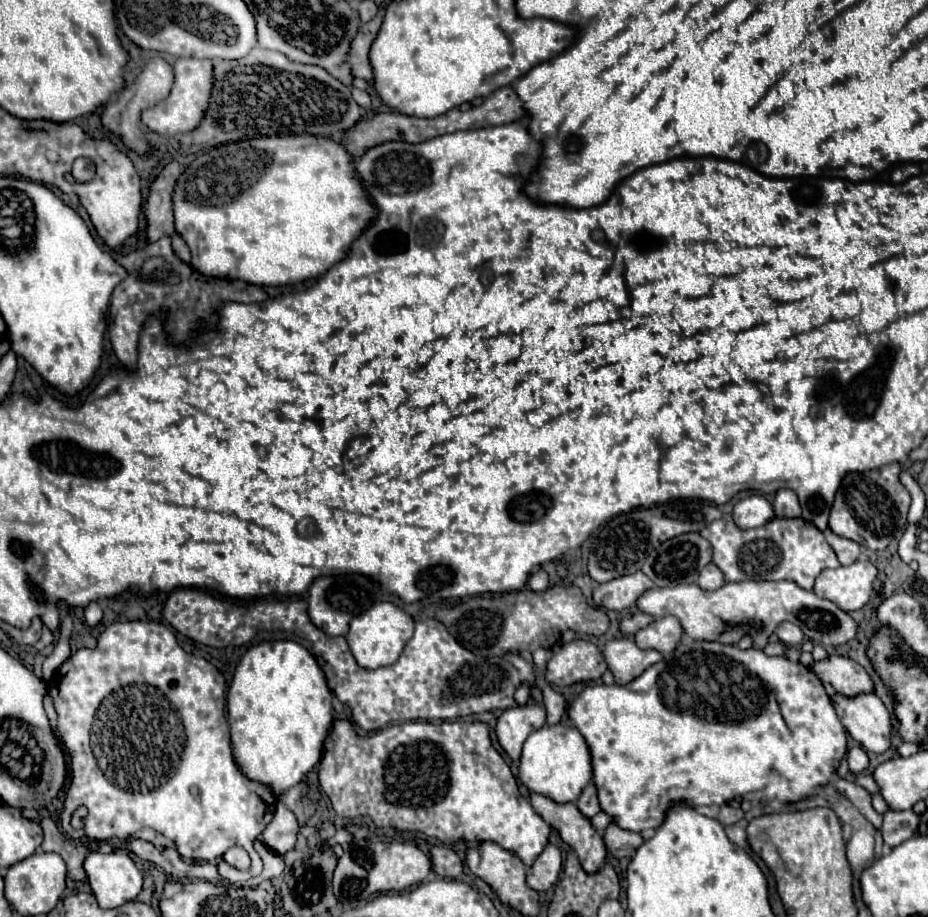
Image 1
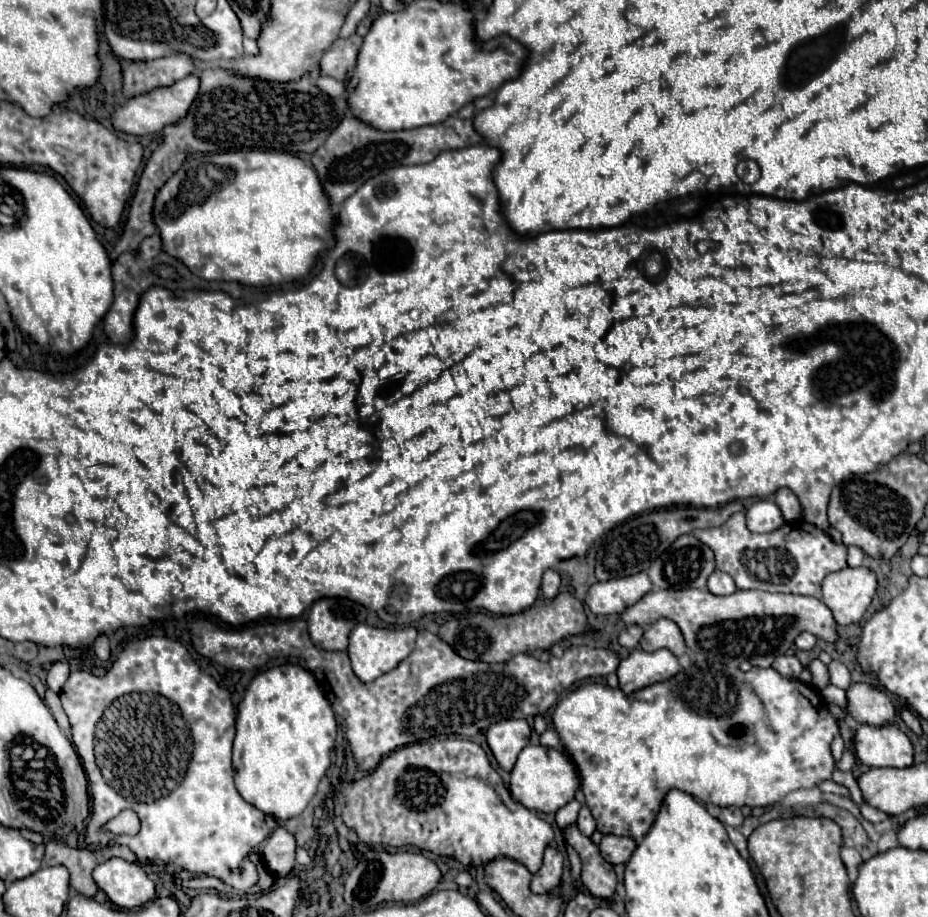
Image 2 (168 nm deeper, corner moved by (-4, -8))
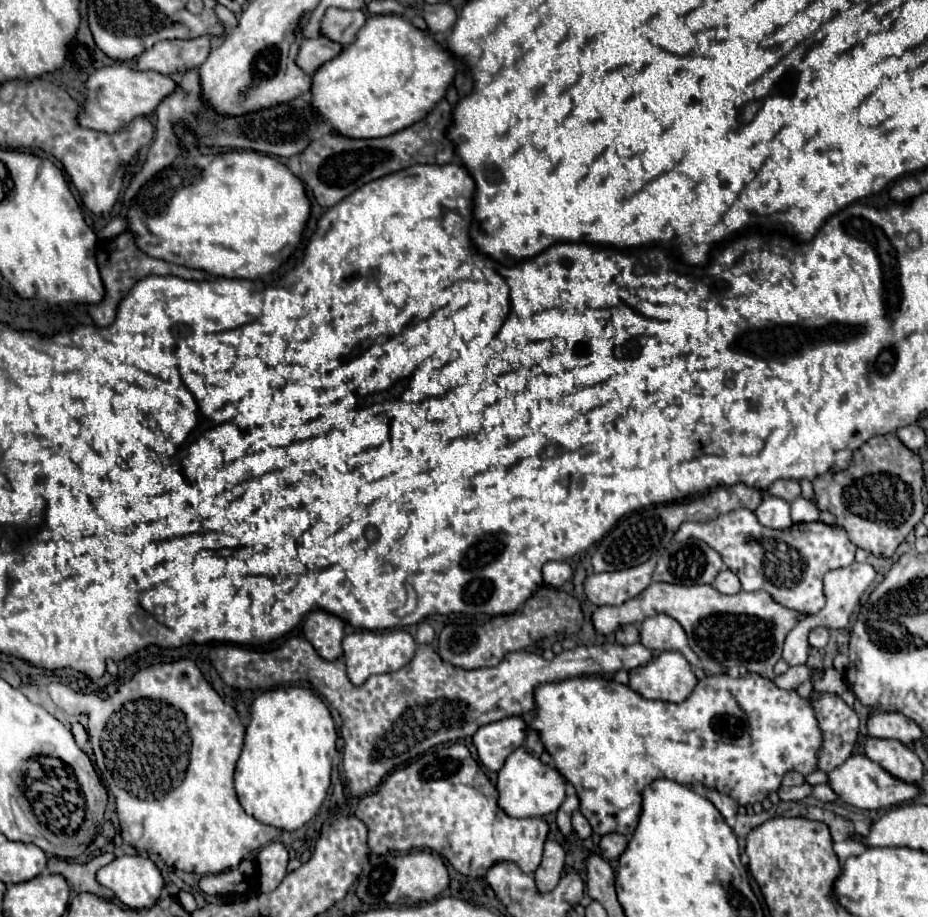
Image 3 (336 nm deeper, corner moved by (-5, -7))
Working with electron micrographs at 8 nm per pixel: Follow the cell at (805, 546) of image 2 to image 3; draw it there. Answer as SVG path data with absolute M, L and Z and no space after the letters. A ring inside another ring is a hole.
M736 509L708 523L688 523L676 535L676 539L684 537L696 537L716 549L726 567L740 579L744 591L764 589L782 605L806 613L816 613L824 607L824 573L850 565L856 551L846 531L840 531L834 525L814 521L776 531L760 525L750 509Z

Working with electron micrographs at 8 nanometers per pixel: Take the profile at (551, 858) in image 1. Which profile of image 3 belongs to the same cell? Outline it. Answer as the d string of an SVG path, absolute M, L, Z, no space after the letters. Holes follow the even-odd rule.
M546 841L542 863L534 873L536 887L540 893L552 891L564 871L564 849L556 841Z

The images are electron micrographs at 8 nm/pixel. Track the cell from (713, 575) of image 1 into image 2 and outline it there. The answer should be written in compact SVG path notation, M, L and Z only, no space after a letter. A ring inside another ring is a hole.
M715 570L713 574L711 574L711 578L709 578L709 590L713 592L713 594L719 594L719 596L725 596L725 594L733 594L735 590L737 590L737 586L735 586L735 582L733 582L733 578L729 576L729 574L725 574L725 572L721 572L721 570Z

